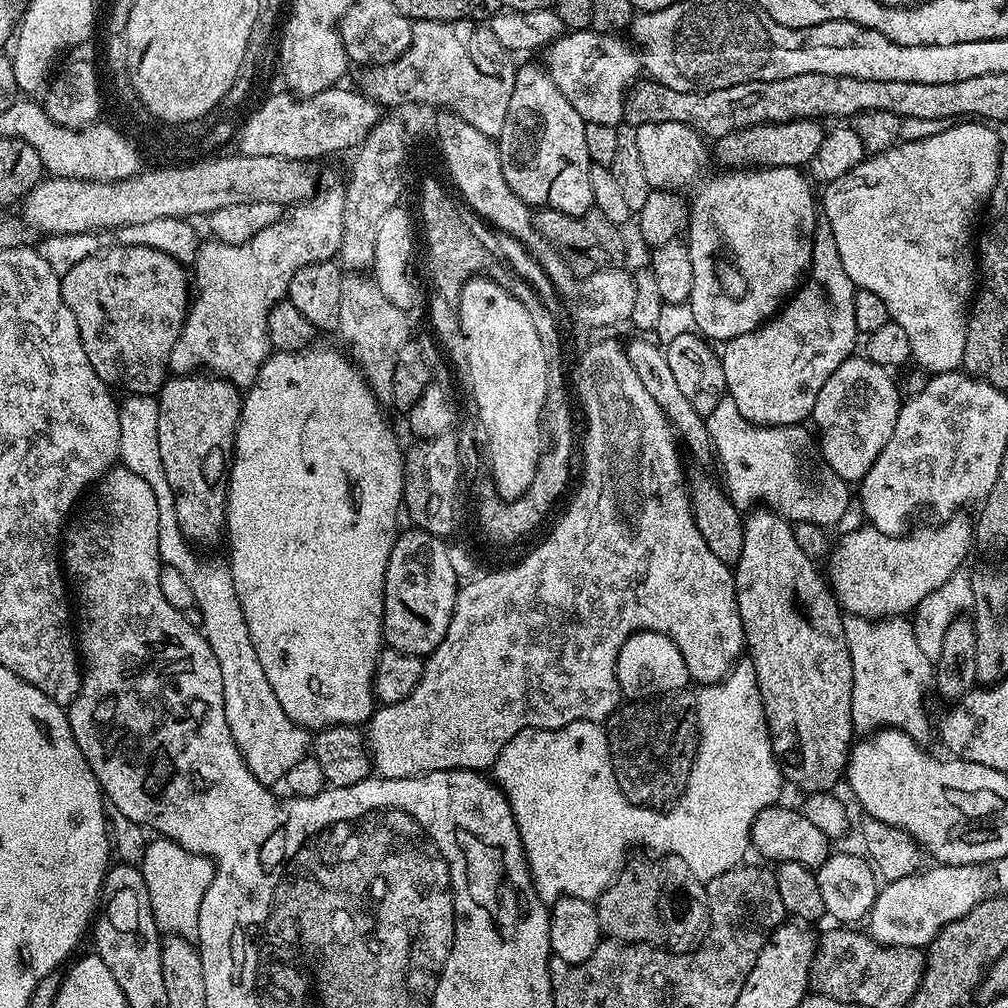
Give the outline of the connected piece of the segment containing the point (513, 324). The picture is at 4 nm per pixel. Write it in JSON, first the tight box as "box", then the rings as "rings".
{"box":[459,276,548,502],"rings":[[[473,276],[471,280],[464,281],[464,288],[460,292],[459,314],[460,333],[464,335],[466,348],[466,365],[470,370],[475,396],[474,412],[480,415],[480,424],[488,435],[486,451],[489,454],[489,466],[494,470],[494,492],[501,501],[511,502],[526,494],[530,482],[534,482],[534,470],[540,461],[540,416],[542,420],[548,399],[546,350],[542,350],[542,338],[526,306],[518,304],[502,285],[487,280],[485,276]]]}

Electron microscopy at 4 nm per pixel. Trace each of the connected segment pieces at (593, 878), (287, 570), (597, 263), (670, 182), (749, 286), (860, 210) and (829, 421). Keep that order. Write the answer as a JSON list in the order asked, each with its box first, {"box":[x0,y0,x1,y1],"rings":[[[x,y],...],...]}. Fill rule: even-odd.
[{"box":[490,658,786,906],"rings":[[[747,658],[737,660],[732,667],[732,671],[723,680],[716,684],[705,684],[699,691],[695,693],[696,717],[700,723],[700,743],[696,745],[696,761],[692,763],[686,790],[667,811],[643,808],[640,804],[632,804],[624,797],[612,769],[612,759],[608,753],[607,731],[597,721],[575,720],[570,722],[570,726],[562,726],[561,728],[527,728],[518,734],[514,734],[514,738],[510,742],[506,742],[502,754],[498,754],[496,763],[490,769],[490,776],[495,787],[501,788],[504,791],[504,796],[510,802],[510,810],[514,814],[517,826],[520,828],[524,856],[528,859],[528,873],[532,875],[532,885],[536,887],[536,893],[542,898],[544,904],[551,906],[564,896],[577,896],[583,900],[593,902],[599,900],[600,895],[611,886],[612,881],[624,871],[624,865],[629,859],[628,851],[635,844],[649,844],[650,847],[664,852],[663,854],[682,858],[686,862],[686,866],[690,866],[690,870],[695,874],[696,879],[701,882],[718,878],[722,874],[726,874],[726,870],[739,868],[745,863],[746,857],[744,855],[750,852],[752,827],[756,821],[756,816],[769,804],[777,803],[781,799],[780,787],[785,787],[786,781],[782,775],[780,762],[772,749],[772,739],[768,733],[768,723],[762,706],[762,694],[758,690],[756,671],[751,660]]]},{"box":[226,346,405,730],"rings":[[[309,346],[309,347],[306,347],[306,348],[304,348],[304,349],[303,349],[303,350],[301,350],[301,351],[300,351],[300,352],[277,352],[277,351],[273,351],[273,352],[272,352],[272,353],[271,353],[271,355],[269,355],[269,357],[268,357],[268,361],[266,361],[266,362],[265,362],[265,363],[264,363],[264,364],[263,364],[263,366],[261,366],[261,367],[260,367],[260,373],[259,373],[259,374],[258,374],[258,378],[257,378],[257,379],[256,379],[256,380],[255,380],[255,382],[254,382],[254,383],[253,383],[253,384],[252,384],[252,386],[251,386],[251,388],[249,388],[249,389],[247,389],[247,391],[245,391],[245,392],[244,392],[244,393],[243,393],[243,396],[242,396],[242,403],[241,403],[241,405],[240,405],[240,424],[239,424],[239,426],[237,426],[237,428],[236,428],[236,451],[235,451],[235,452],[233,452],[233,453],[232,453],[232,466],[231,466],[231,468],[229,468],[229,470],[228,470],[228,507],[227,507],[227,509],[226,509],[226,544],[227,544],[227,540],[228,540],[228,560],[227,560],[227,559],[226,559],[226,564],[227,564],[227,567],[228,567],[228,568],[229,568],[229,569],[230,569],[230,571],[231,571],[231,574],[232,574],[232,581],[233,581],[233,582],[234,582],[234,590],[235,590],[235,591],[236,591],[236,593],[237,593],[237,594],[238,594],[238,602],[239,602],[239,603],[240,603],[240,605],[241,605],[241,606],[242,606],[242,614],[243,614],[243,615],[244,615],[244,617],[245,617],[245,618],[246,618],[246,626],[247,626],[247,627],[248,627],[248,629],[249,629],[249,630],[250,630],[250,638],[251,638],[251,639],[252,639],[252,641],[253,641],[253,642],[254,642],[254,654],[258,654],[258,662],[262,662],[262,670],[263,670],[263,671],[264,671],[264,673],[265,673],[265,674],[266,674],[266,678],[267,678],[267,679],[268,679],[268,681],[269,681],[269,682],[270,682],[270,690],[274,690],[274,698],[278,698],[278,702],[279,702],[279,703],[280,703],[280,705],[281,705],[281,706],[282,706],[282,710],[286,710],[286,714],[287,714],[287,715],[288,715],[288,717],[289,717],[289,718],[290,718],[290,719],[291,719],[291,720],[293,720],[293,721],[294,721],[294,722],[295,722],[295,724],[298,724],[298,725],[300,725],[300,727],[301,727],[301,728],[307,728],[307,729],[309,729],[309,730],[319,730],[319,729],[322,729],[322,728],[333,728],[333,727],[334,727],[334,726],[335,726],[335,724],[346,724],[346,725],[349,725],[349,726],[360,726],[360,725],[363,725],[363,724],[364,724],[364,723],[365,723],[365,722],[367,722],[367,721],[369,721],[369,720],[371,720],[371,719],[372,719],[372,714],[373,714],[373,711],[374,711],[374,709],[375,709],[375,708],[376,708],[376,707],[377,707],[377,704],[378,704],[378,699],[377,699],[377,697],[376,697],[376,695],[375,695],[375,693],[374,693],[374,692],[373,692],[373,680],[374,680],[374,678],[375,678],[375,666],[376,666],[376,660],[377,660],[377,658],[379,658],[379,654],[380,654],[380,651],[381,651],[381,649],[382,649],[382,641],[383,641],[383,638],[384,638],[384,579],[385,579],[385,578],[386,578],[386,562],[387,562],[387,561],[388,561],[388,559],[389,559],[389,558],[390,558],[390,550],[391,550],[391,549],[392,549],[392,547],[393,547],[393,546],[394,546],[394,542],[395,542],[395,541],[396,541],[396,537],[397,537],[397,535],[398,535],[398,527],[397,527],[397,528],[396,528],[396,523],[398,523],[398,522],[399,522],[399,520],[400,520],[400,516],[401,516],[401,520],[402,520],[402,505],[403,505],[403,503],[404,503],[404,453],[405,453],[405,449],[404,449],[404,448],[403,448],[403,447],[401,447],[401,448],[400,448],[400,440],[399,440],[399,438],[398,438],[398,437],[396,437],[396,432],[395,432],[395,430],[394,430],[394,429],[392,429],[392,428],[391,428],[391,426],[390,426],[390,425],[388,425],[388,420],[387,420],[387,418],[386,418],[386,417],[384,417],[384,412],[385,412],[385,409],[384,409],[384,408],[383,408],[383,407],[382,407],[382,405],[380,405],[380,404],[379,404],[379,403],[378,403],[378,402],[377,402],[377,401],[376,401],[376,396],[375,396],[375,395],[374,395],[374,393],[373,393],[373,392],[372,392],[372,391],[371,391],[371,390],[370,390],[370,386],[369,386],[369,385],[368,385],[368,383],[367,383],[367,382],[365,382],[365,380],[364,380],[364,376],[363,376],[363,374],[361,374],[361,373],[360,373],[360,369],[359,369],[359,368],[357,368],[357,367],[356,367],[356,365],[355,365],[355,363],[353,363],[353,361],[352,361],[352,360],[351,360],[351,359],[349,359],[349,357],[348,357],[348,356],[347,356],[347,355],[345,355],[345,353],[344,353],[344,352],[343,352],[343,351],[341,351],[341,352],[342,352],[342,353],[340,353],[340,352],[339,352],[339,350],[338,350],[338,349],[336,349],[336,348],[316,348],[316,347],[317,347],[317,346]]]},{"box":[534,208,625,278],"rings":[[[542,208],[535,213],[534,219],[538,234],[542,234],[550,246],[562,253],[577,277],[583,278],[591,272],[601,272],[607,268],[619,268],[625,263],[621,225],[610,222],[606,214],[593,210],[584,216],[571,216],[553,208]]]},{"box":[634,120,710,190],"rings":[[[656,120],[652,124],[644,124],[634,132],[638,142],[638,154],[642,157],[642,167],[646,169],[646,182],[654,190],[684,190],[687,184],[692,184],[704,172],[704,167],[710,160],[710,148],[705,137],[695,128]]]},{"box":[686,168,818,342],"rings":[[[750,168],[747,170],[724,170],[720,180],[704,180],[696,188],[688,204],[688,226],[686,245],[690,254],[690,263],[694,268],[694,282],[690,307],[695,331],[709,341],[727,342],[742,334],[750,334],[769,318],[776,315],[778,309],[797,291],[798,285],[805,279],[812,266],[812,235],[818,223],[818,198],[812,194],[813,185],[809,177],[800,168]]]},{"box":[822,122,1002,374],"rings":[[[956,122],[951,126],[941,128],[944,128],[941,132],[936,132],[933,136],[926,137],[925,140],[906,141],[907,139],[905,139],[903,142],[887,148],[885,152],[865,158],[858,166],[854,166],[854,170],[850,170],[850,174],[842,174],[842,178],[825,184],[822,188],[822,192],[824,192],[824,198],[822,194],[822,216],[830,226],[830,230],[834,230],[834,242],[838,242],[838,254],[842,258],[842,266],[846,266],[846,274],[850,274],[852,283],[857,288],[874,290],[874,294],[878,294],[878,298],[882,298],[882,302],[886,302],[886,310],[890,319],[898,322],[898,326],[902,326],[902,330],[906,330],[906,335],[910,338],[912,360],[920,363],[925,368],[923,371],[928,374],[955,372],[964,362],[970,301],[974,296],[974,277],[978,272],[972,227],[976,224],[976,215],[979,212],[981,215],[982,209],[987,205],[996,185],[1002,147],[999,134],[992,129],[995,127],[984,122]]]},{"box":[810,354,902,482],"rings":[[[853,354],[826,378],[826,386],[818,390],[818,402],[814,402],[810,420],[820,431],[820,452],[839,479],[859,482],[866,470],[874,466],[874,458],[882,454],[882,446],[890,442],[902,403],[892,376],[889,369],[870,362],[863,355]]]}]

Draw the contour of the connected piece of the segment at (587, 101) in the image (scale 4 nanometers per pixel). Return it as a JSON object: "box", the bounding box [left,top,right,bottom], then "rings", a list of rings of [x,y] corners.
{"box":[546,31,642,125],"rings":[[[569,31],[552,45],[550,55],[546,67],[558,90],[566,94],[570,106],[578,110],[580,117],[586,122],[619,125],[624,116],[628,87],[632,83],[635,85],[642,76],[642,57],[631,39],[607,32]]]}

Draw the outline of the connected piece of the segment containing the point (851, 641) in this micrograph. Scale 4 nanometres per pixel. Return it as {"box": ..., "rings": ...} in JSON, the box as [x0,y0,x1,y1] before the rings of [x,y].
{"box":[843,613,935,742],"rings":[[[849,613],[844,616],[843,634],[846,635],[847,649],[850,650],[854,686],[851,687],[851,716],[853,729],[860,734],[877,731],[881,727],[900,729],[912,740],[924,742],[930,732],[930,724],[924,706],[926,694],[935,681],[935,665],[921,651],[913,625],[907,617],[871,617]]]}

